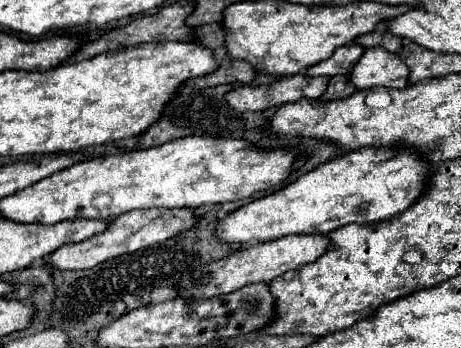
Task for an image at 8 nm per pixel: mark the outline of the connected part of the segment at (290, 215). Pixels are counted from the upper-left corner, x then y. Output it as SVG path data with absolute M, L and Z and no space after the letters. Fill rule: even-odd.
M361 148L349 154L343 154L313 172L303 174L295 182L287 184L283 190L253 200L251 204L231 212L217 224L217 236L231 244L249 244L249 242L267 242L275 238L283 238L289 234L329 234L345 224L369 224L387 220L391 216L401 214L405 208L417 202L417 198L425 192L429 176L433 168L423 168L423 160L419 156L411 156L411 152L403 152L403 148Z

